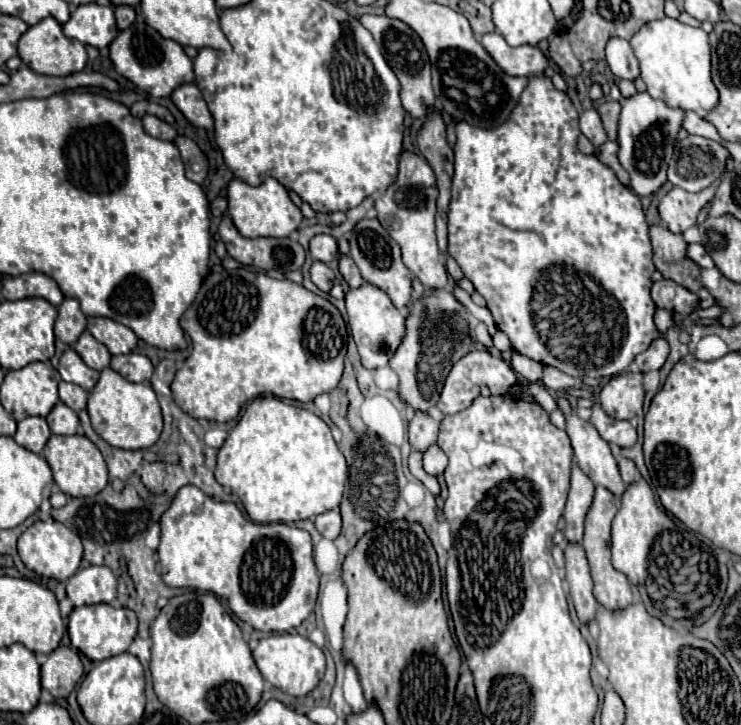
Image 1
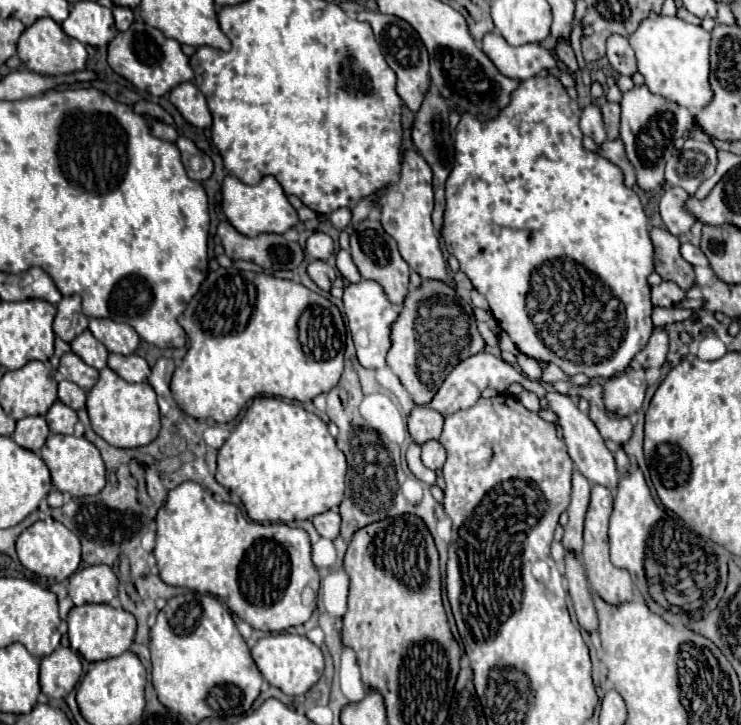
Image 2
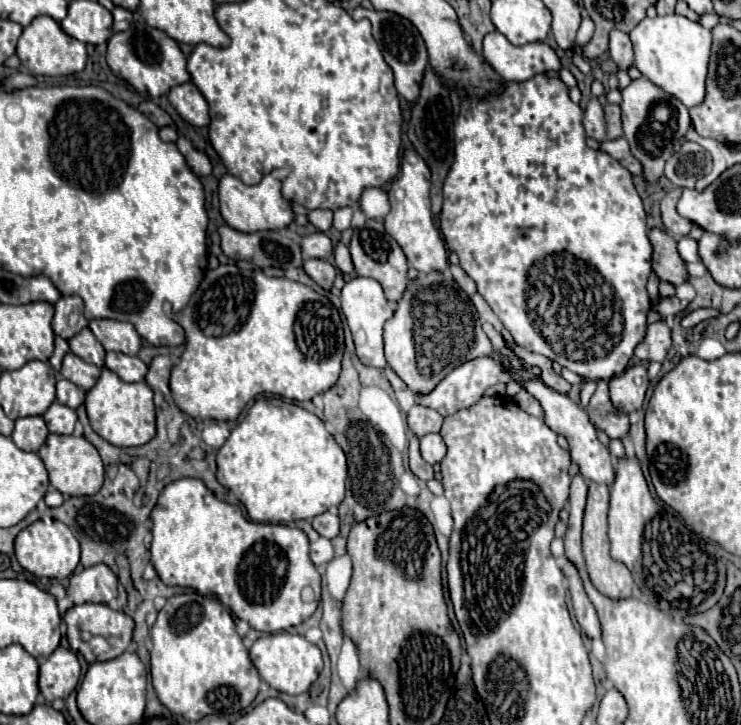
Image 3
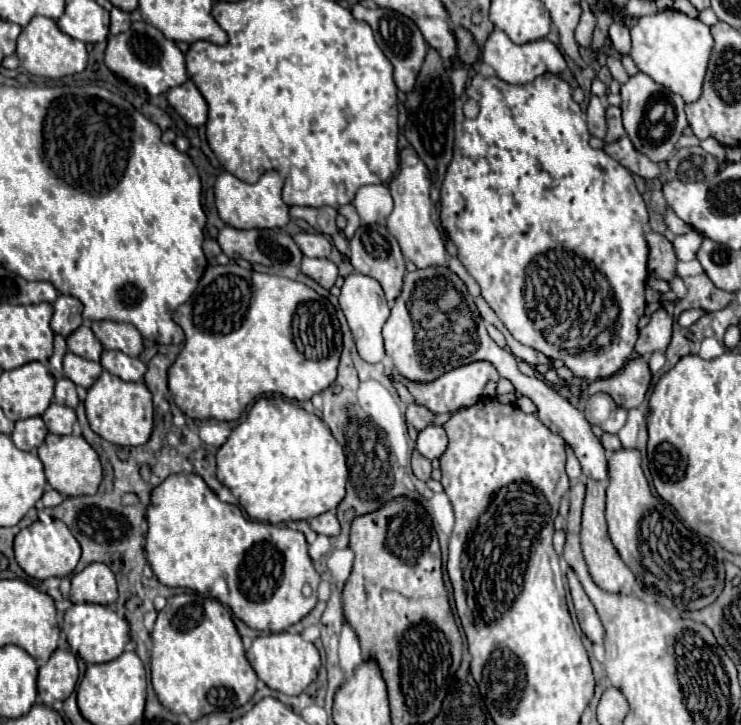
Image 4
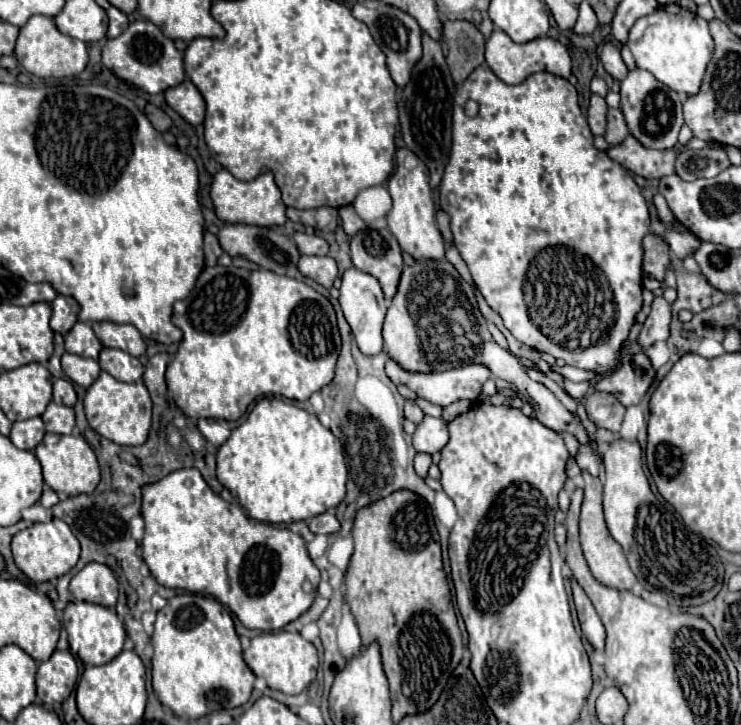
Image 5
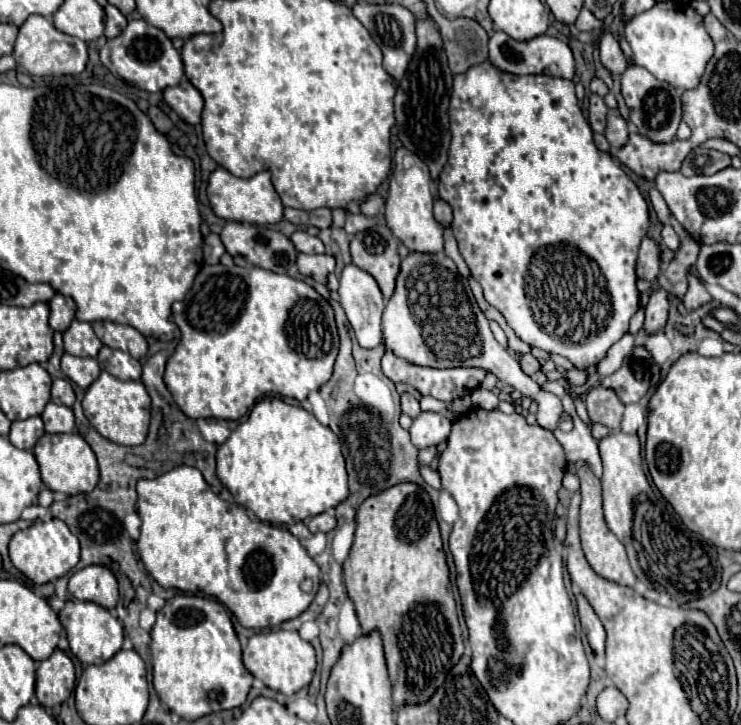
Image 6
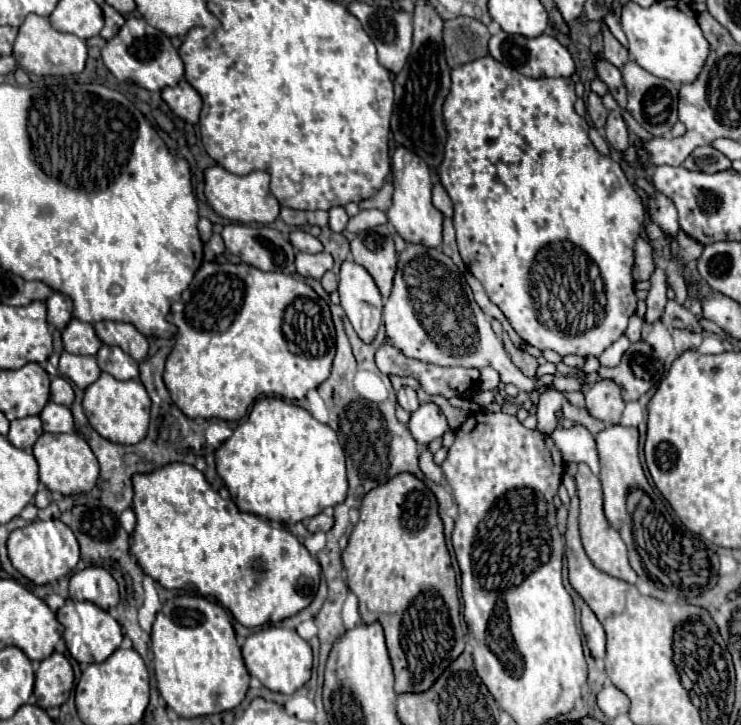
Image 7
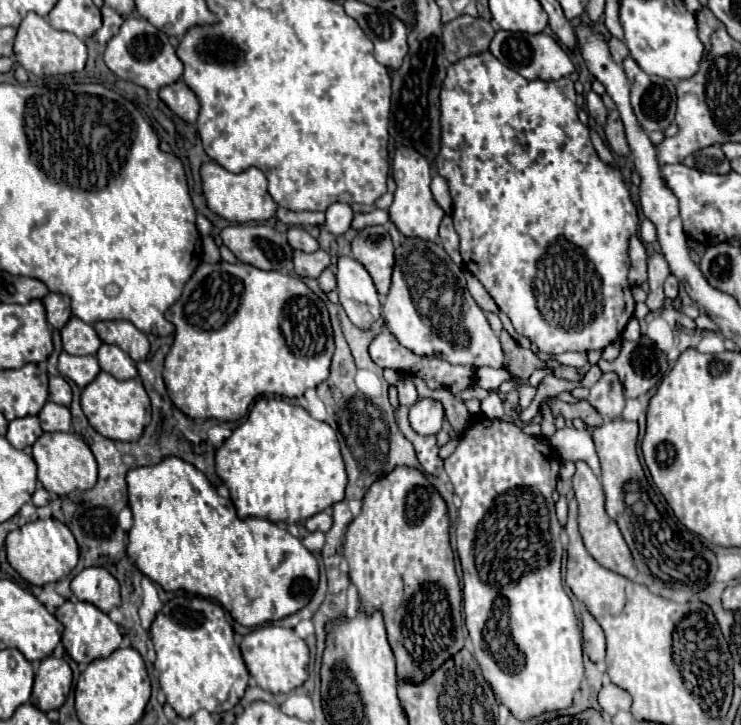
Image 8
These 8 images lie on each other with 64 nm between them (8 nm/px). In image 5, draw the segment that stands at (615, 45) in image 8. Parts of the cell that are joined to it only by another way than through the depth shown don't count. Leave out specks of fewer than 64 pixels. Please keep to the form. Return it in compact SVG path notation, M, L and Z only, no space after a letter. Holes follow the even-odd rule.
M604 44L602 48L602 64L606 68L606 72L614 78L614 80L624 80L624 76L628 74L622 58L620 58L620 50L614 44Z

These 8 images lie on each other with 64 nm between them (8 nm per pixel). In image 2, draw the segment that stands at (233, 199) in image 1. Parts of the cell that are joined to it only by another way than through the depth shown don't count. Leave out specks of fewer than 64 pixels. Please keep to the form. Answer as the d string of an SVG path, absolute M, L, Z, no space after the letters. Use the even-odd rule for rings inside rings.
M226 176L224 184L222 184L222 210L228 218L228 222L244 236L258 236L264 232L284 234L300 222L298 212L288 202L282 186L278 184L278 180L274 176L262 178L262 182L256 186L248 186L248 184L240 182L236 176Z

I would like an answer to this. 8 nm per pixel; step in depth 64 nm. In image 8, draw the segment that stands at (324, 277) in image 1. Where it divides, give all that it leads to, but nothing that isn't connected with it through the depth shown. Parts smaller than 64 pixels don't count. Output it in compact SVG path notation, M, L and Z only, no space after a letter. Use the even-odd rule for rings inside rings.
M316 250L312 254L294 252L294 270L298 276L310 276L310 278L318 278L322 274L322 270L326 270L330 266L330 256L324 250Z

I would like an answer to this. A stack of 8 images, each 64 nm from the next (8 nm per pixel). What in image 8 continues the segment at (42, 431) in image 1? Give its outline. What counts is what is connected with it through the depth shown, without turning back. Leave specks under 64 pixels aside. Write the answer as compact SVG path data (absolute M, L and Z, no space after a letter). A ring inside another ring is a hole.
M24 416L10 422L6 438L14 448L28 450L38 440L40 434L42 434L42 428L40 428L38 416Z

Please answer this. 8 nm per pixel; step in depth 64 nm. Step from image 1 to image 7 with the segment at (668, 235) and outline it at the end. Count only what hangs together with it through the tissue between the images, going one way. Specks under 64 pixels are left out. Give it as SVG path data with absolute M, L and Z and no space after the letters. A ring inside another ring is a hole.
M646 238L636 240L636 264L634 264L634 280L650 280L656 264L654 264L654 250Z

